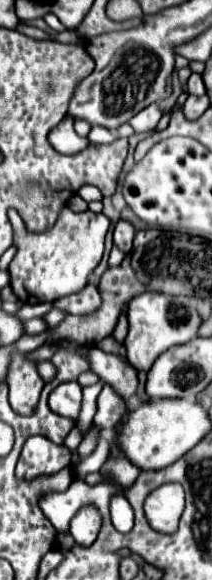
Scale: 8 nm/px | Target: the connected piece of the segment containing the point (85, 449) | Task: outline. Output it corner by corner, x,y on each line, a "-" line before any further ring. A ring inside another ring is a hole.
94,426
94,430
92,430
90,434
86,434
86,436
84,436
82,444
80,444
80,446
78,446
78,450
76,450
76,452
78,452
78,454
82,456
82,458
86,458
86,456
88,456
88,454
90,454
90,452
94,450
94,446
96,446
96,436
98,436
98,432
100,432
100,430
98,430
98,428

